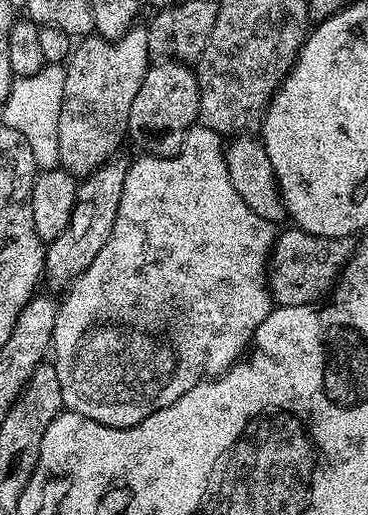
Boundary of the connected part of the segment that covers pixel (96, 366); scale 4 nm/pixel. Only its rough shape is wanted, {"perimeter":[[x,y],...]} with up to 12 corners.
{"perimeter":[[220,134],[131,160],[63,292],[65,408],[138,425],[274,309]]}

